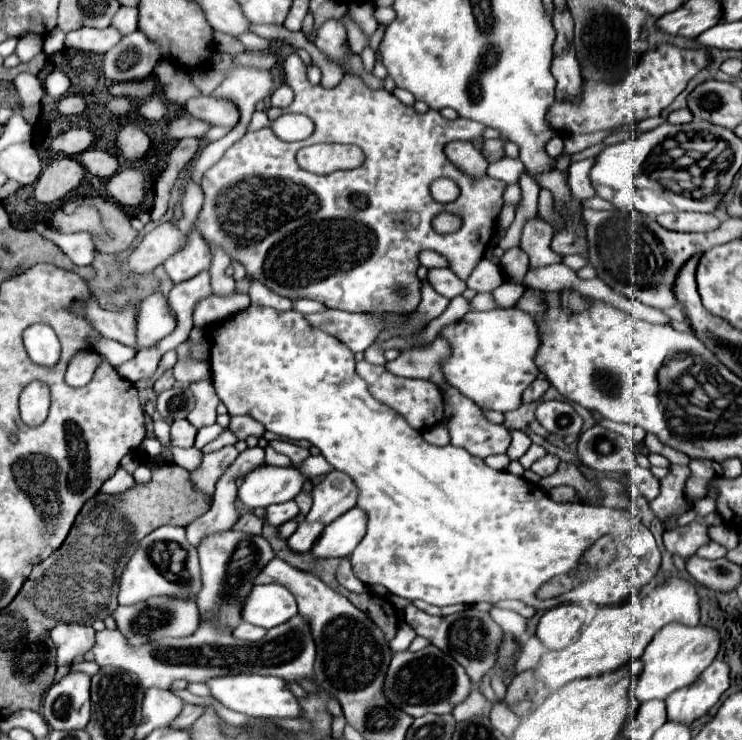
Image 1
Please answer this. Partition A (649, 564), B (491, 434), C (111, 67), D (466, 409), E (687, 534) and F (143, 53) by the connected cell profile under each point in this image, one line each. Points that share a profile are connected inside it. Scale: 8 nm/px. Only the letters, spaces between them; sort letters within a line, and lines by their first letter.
A
B D
C F
E

